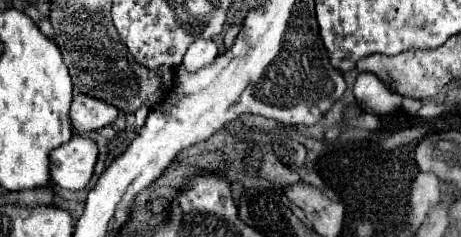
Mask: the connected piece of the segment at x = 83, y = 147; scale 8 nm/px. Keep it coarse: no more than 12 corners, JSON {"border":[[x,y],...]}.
{"border":[[74,135],[50,153],[50,179],[84,189],[92,179],[96,143]]}

